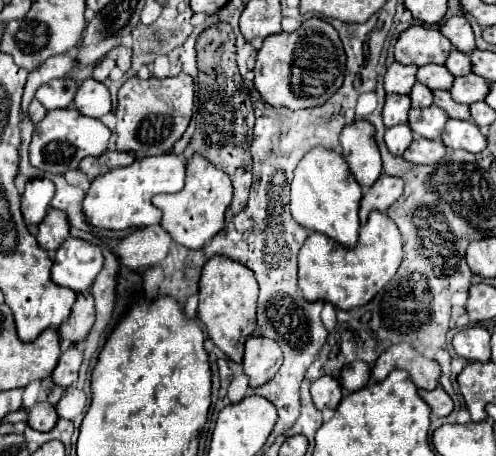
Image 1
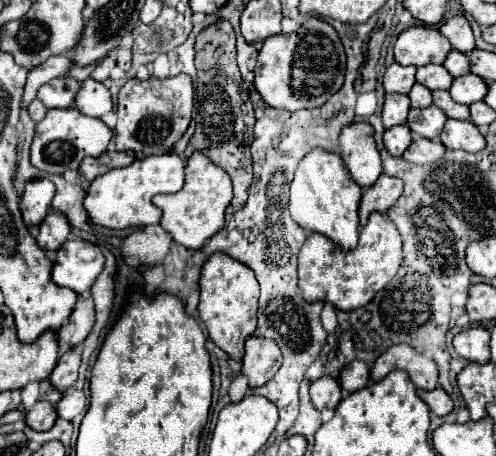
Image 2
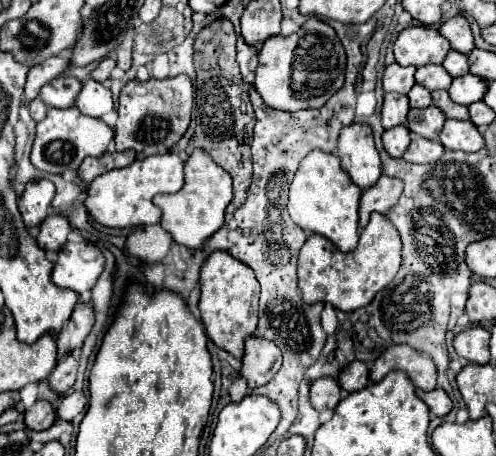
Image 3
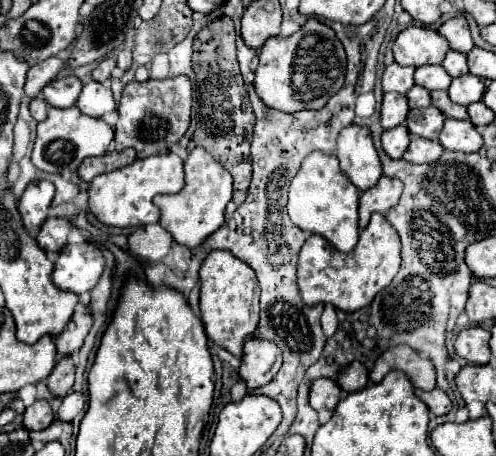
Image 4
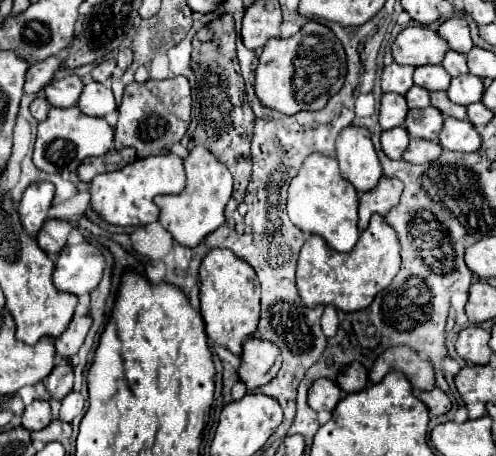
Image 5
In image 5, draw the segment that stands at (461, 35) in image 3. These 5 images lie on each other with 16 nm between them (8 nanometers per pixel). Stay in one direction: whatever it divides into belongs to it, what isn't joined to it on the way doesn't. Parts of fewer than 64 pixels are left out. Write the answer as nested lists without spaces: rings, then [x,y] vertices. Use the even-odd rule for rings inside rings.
[[[454,16],[442,22],[438,28],[438,34],[448,42],[452,50],[460,54],[468,54],[468,50],[474,46],[470,32],[468,32],[468,22],[464,16]]]

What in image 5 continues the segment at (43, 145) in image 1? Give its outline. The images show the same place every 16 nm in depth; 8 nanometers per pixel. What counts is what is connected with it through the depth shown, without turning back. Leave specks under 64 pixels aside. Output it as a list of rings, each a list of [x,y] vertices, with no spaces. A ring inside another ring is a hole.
[[[78,106],[50,108],[48,118],[38,124],[38,136],[34,144],[34,164],[44,172],[76,172],[80,162],[88,156],[102,156],[110,150],[112,128],[104,118],[86,116]]]

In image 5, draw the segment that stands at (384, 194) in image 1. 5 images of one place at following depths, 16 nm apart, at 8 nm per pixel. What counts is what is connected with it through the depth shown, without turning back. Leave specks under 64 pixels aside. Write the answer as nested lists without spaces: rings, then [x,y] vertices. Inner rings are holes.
[[[382,178],[378,182],[376,188],[372,188],[370,192],[364,192],[360,198],[360,220],[358,220],[358,228],[364,230],[370,222],[372,214],[380,214],[386,216],[388,210],[392,210],[402,194],[402,182],[398,178]]]

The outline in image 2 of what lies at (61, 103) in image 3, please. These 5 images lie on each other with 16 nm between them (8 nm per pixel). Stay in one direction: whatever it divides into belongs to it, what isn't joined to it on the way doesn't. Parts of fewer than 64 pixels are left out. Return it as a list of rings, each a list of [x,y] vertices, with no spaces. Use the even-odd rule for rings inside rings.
[[[64,76],[44,84],[38,92],[38,100],[44,100],[48,108],[70,108],[74,104],[78,90],[80,90],[80,82],[76,78]]]

